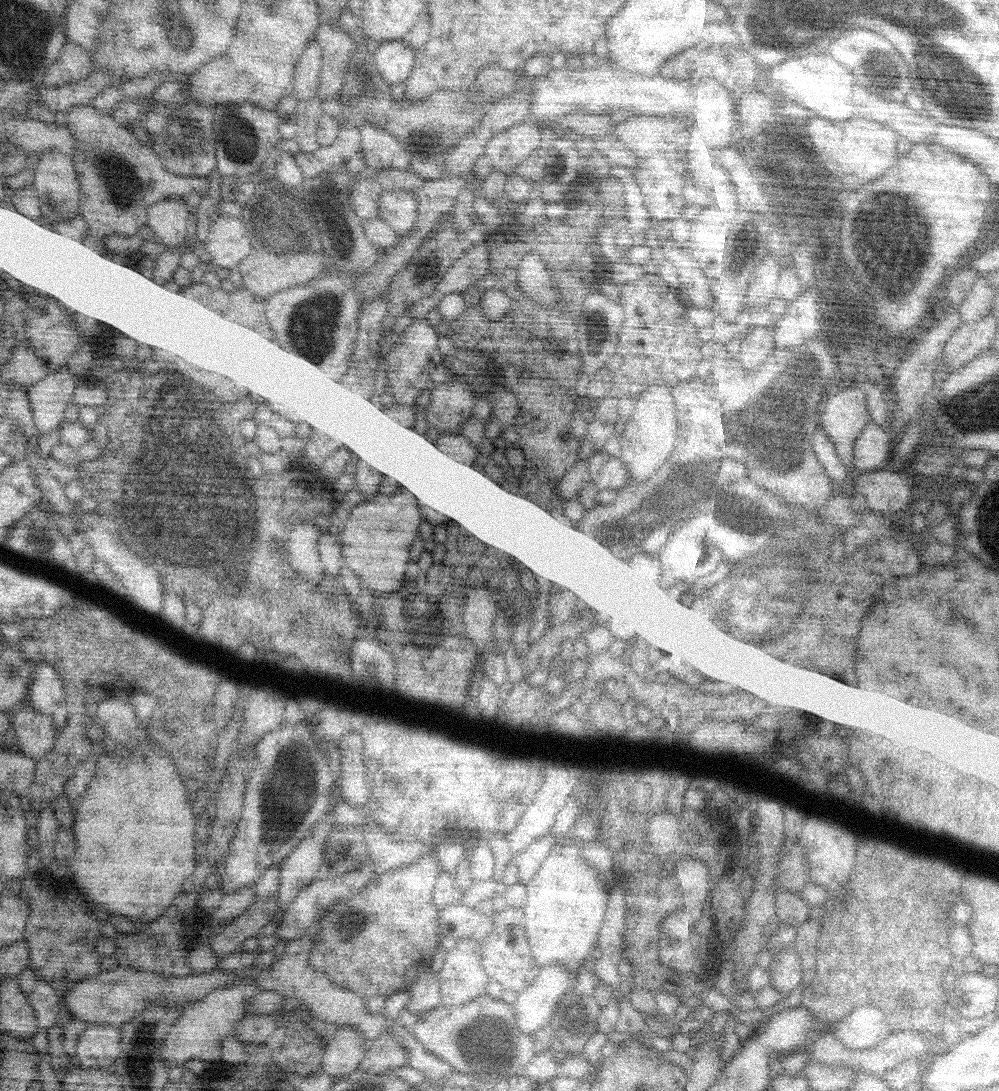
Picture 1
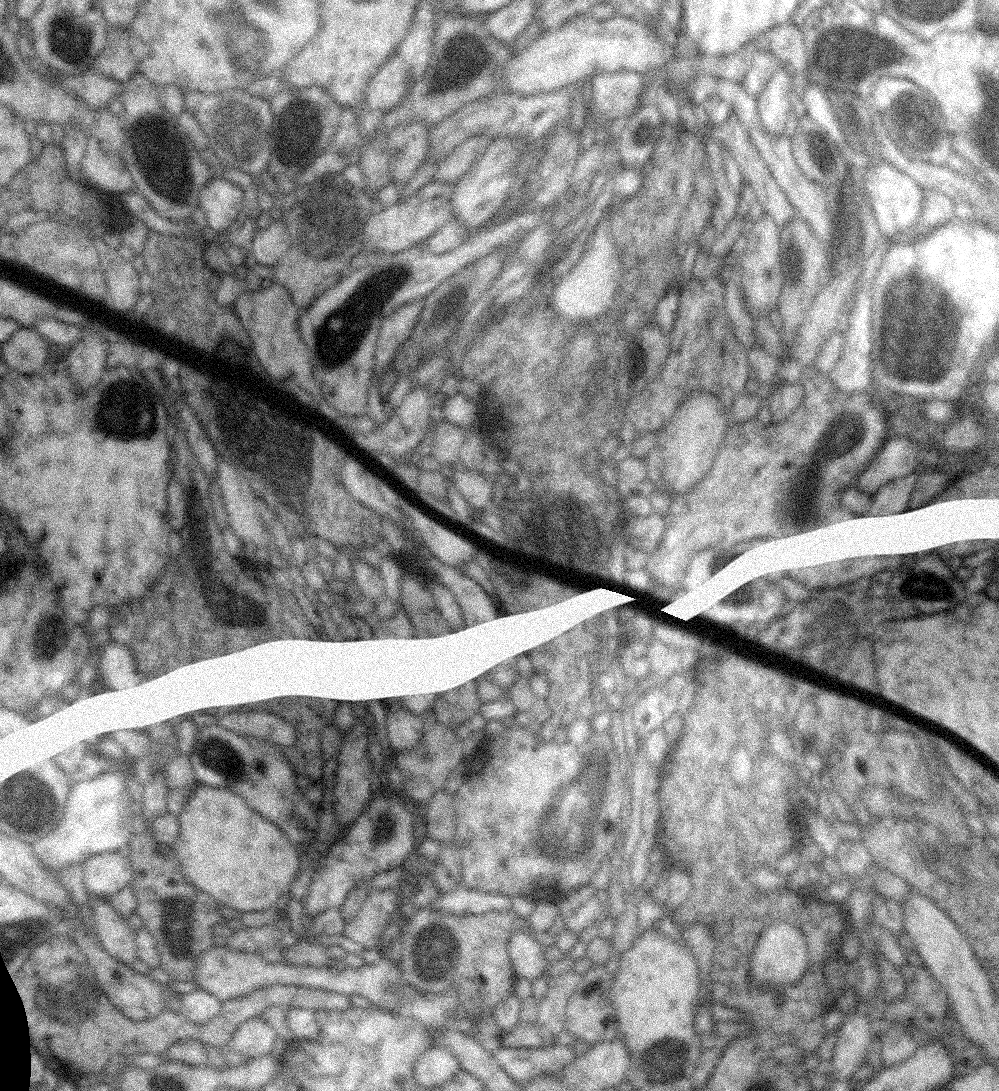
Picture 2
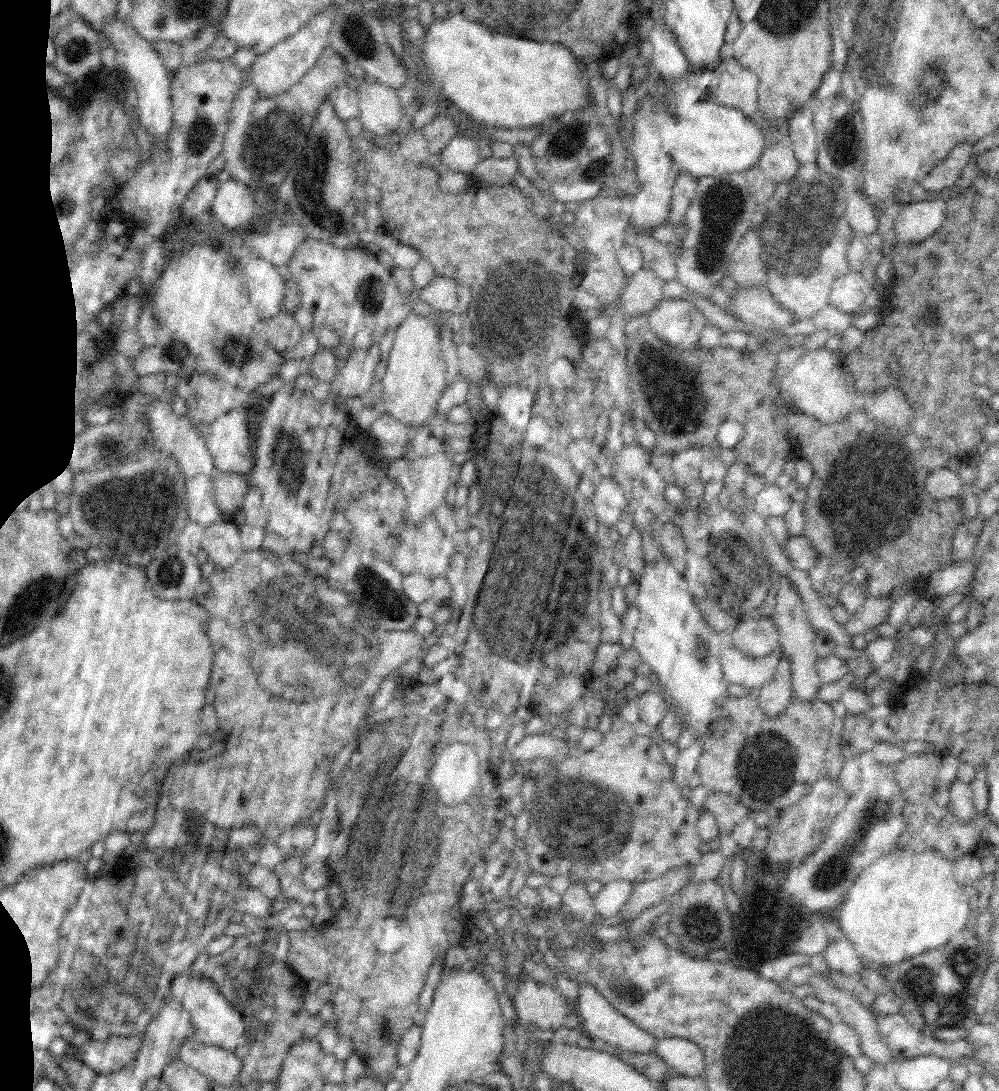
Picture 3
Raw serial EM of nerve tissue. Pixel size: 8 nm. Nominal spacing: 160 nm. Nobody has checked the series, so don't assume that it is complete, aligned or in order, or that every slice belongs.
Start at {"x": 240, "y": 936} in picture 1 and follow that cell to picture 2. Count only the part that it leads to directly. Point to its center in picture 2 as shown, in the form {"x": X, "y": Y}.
{"x": 312, "y": 955}

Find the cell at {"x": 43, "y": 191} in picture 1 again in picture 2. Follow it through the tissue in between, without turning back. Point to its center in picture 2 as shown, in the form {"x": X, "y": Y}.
{"x": 108, "y": 130}

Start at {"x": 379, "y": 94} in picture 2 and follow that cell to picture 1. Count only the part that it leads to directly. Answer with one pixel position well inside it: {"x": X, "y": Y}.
{"x": 307, "y": 79}

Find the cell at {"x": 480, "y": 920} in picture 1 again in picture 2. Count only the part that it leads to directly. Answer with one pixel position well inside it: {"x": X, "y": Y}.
{"x": 529, "y": 961}

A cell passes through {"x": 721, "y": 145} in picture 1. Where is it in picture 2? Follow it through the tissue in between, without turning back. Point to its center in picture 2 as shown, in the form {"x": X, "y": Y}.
{"x": 775, "y": 108}

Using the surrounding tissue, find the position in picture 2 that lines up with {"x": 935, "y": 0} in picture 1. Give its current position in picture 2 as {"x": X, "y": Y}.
{"x": 960, "y": 49}

